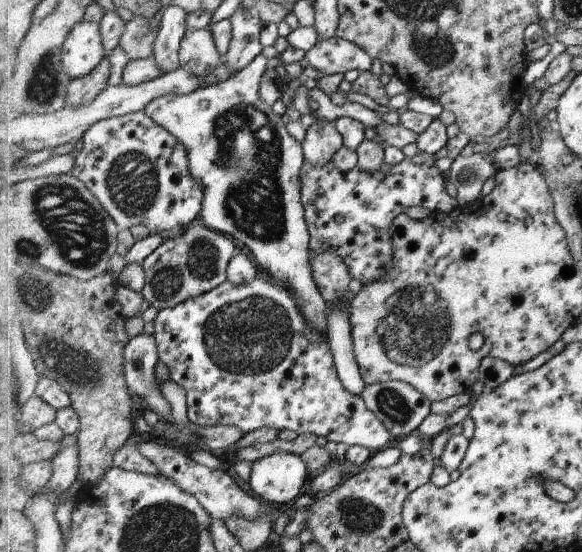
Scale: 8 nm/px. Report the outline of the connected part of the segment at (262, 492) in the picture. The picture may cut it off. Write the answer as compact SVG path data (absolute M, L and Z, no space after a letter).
M284 451L257 460L251 468L248 490L272 507L293 502L304 492L310 477L301 456Z

